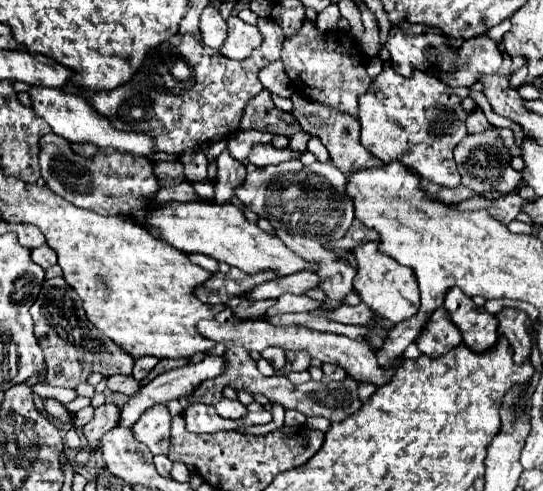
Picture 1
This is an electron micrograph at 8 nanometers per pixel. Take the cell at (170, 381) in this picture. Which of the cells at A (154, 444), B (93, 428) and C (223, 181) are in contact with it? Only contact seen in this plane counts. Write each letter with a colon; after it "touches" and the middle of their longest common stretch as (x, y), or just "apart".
A: touches (144, 412)
B: touches (119, 416)
C: apart

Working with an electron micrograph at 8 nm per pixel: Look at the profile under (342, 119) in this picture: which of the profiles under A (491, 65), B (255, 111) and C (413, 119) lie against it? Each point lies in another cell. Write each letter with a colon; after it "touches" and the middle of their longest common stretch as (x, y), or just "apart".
A: apart
B: touches (296, 120)
C: touches (365, 147)

